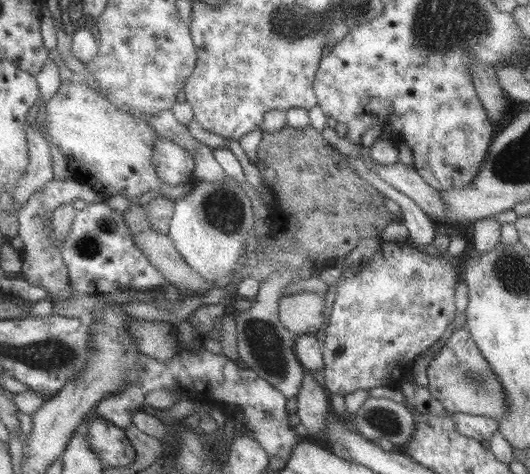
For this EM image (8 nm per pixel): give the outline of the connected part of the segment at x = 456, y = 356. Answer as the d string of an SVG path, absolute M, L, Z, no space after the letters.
M463 327L449 329L442 343L444 345L426 367L429 394L437 399L447 412L491 417L499 422L507 413L505 391L484 357L480 355L470 333Z

